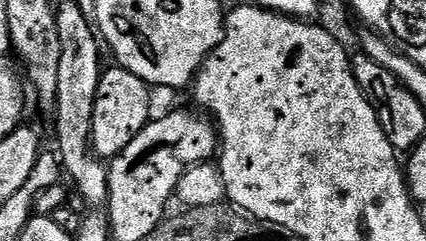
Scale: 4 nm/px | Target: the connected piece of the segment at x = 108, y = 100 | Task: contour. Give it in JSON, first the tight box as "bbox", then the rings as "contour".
{"bbox":[90,67,152,162],"contour":[[[107,67],[103,71],[98,83],[94,129],[90,135],[94,155],[106,162],[120,155],[128,146],[128,142],[132,142],[132,138],[136,138],[136,134],[140,134],[140,130],[144,130],[144,126],[152,119],[152,113],[150,113],[151,85],[136,78],[136,74],[132,74],[127,68],[113,67]]]}

